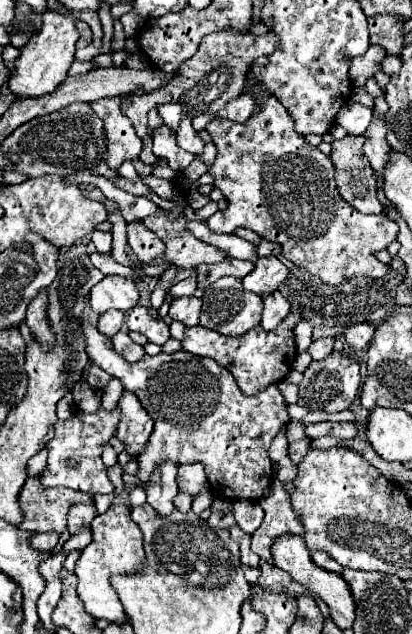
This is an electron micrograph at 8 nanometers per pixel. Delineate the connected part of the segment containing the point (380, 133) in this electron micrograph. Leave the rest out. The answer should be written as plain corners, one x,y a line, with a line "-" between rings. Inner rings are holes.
373,118
373,120
371,120
371,126
369,126
367,132
365,132
367,142
365,142
365,146
363,146
365,156
369,158
373,170
381,174
381,178
383,178
387,160
389,160
389,156
391,156
391,146
387,144
385,134
387,134
385,122
379,120
379,118

